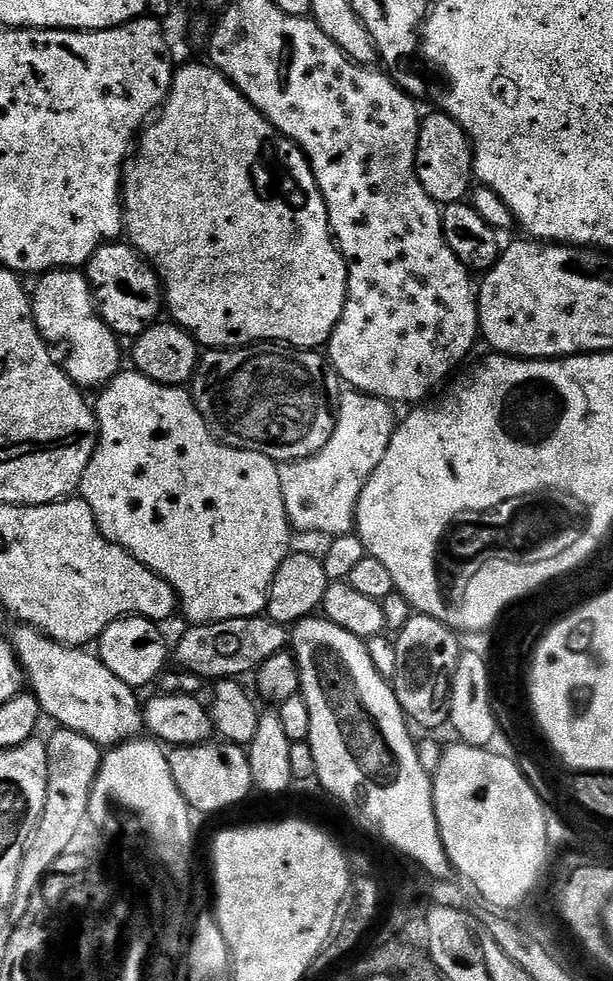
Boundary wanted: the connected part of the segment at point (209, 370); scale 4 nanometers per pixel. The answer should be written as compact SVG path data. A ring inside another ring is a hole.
M291 346L213 348L201 355L196 375L190 381L190 391L202 418L223 443L287 462L313 456L326 446L335 430L342 381L316 350L297 350Z

